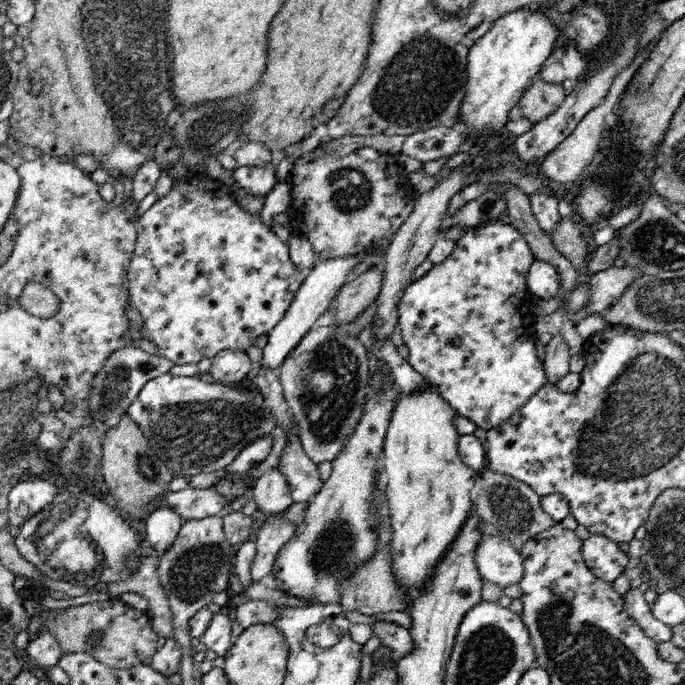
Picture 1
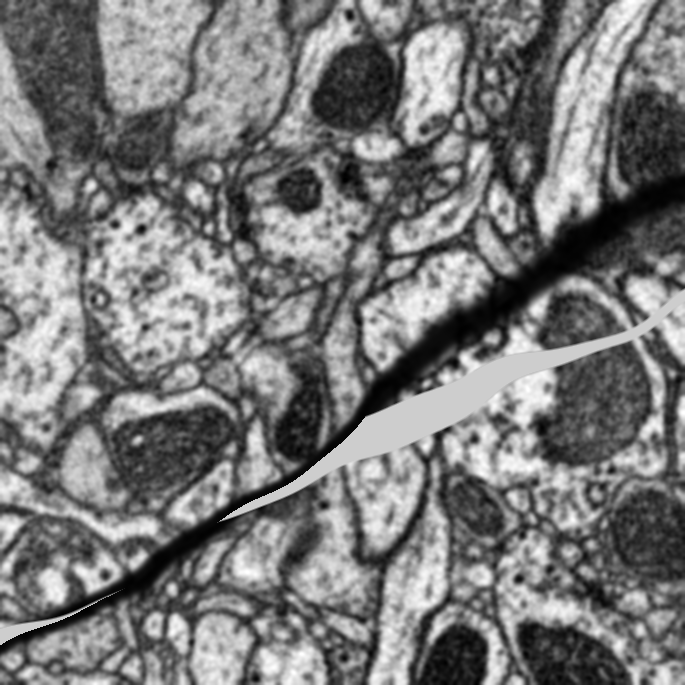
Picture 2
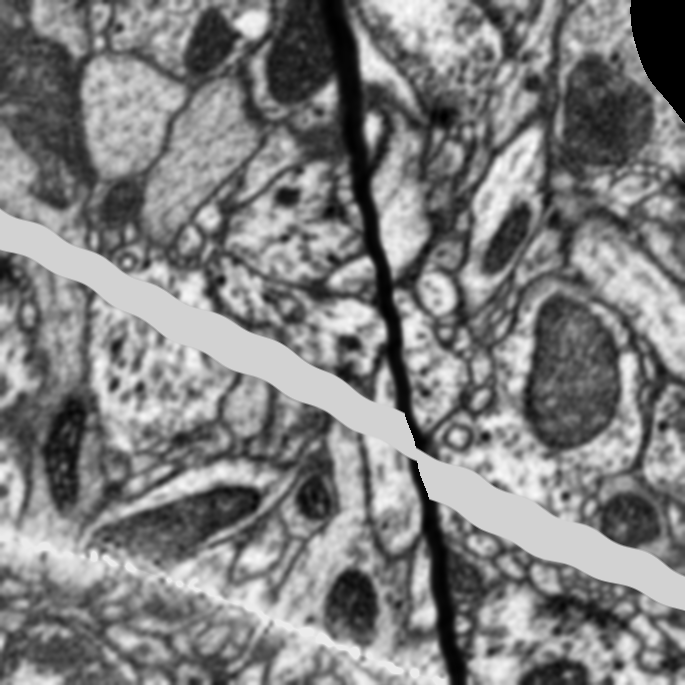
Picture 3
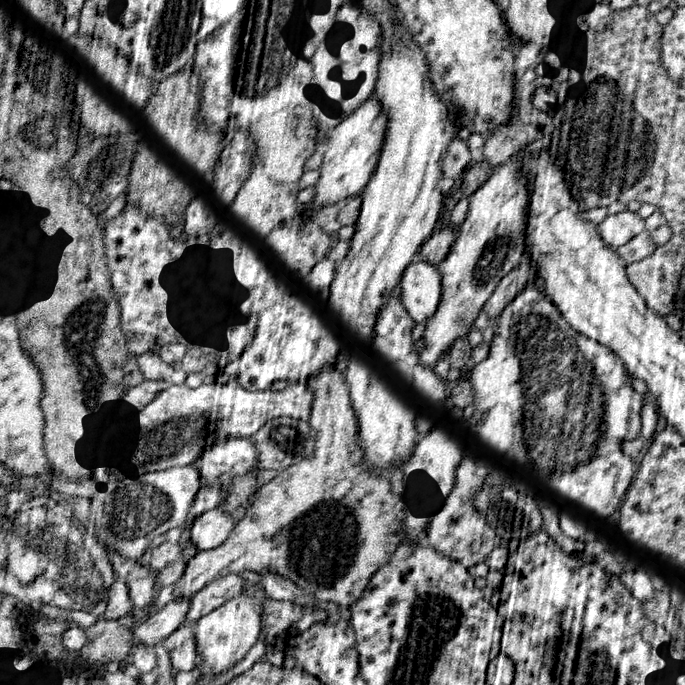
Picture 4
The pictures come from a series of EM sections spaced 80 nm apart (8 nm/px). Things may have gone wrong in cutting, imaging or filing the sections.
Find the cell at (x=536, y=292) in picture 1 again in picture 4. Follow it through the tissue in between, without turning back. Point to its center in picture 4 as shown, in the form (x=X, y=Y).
(x=420, y=284)

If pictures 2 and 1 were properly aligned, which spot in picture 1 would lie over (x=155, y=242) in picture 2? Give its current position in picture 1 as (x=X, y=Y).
(x=208, y=234)

